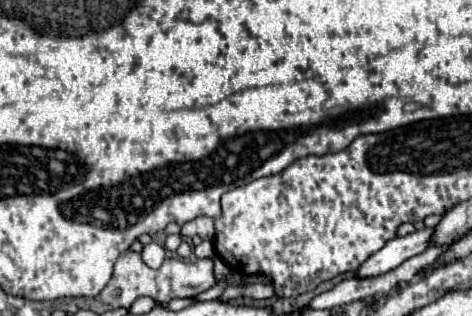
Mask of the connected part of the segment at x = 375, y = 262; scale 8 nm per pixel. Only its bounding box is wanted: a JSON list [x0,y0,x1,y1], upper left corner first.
[356,226,434,278]

